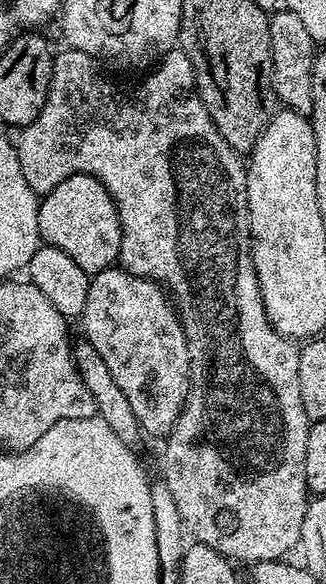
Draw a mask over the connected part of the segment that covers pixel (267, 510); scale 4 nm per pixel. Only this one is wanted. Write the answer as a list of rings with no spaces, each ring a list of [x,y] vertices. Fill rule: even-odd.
[[[65,47],[65,52],[57,51],[52,62],[52,81],[46,94],[46,102],[34,118],[20,133],[16,144],[16,157],[22,166],[22,174],[37,194],[53,192],[58,185],[71,176],[93,176],[100,185],[108,191],[108,197],[116,203],[116,213],[120,219],[120,254],[118,264],[123,271],[131,276],[145,276],[147,280],[155,280],[157,284],[166,286],[174,301],[174,307],[180,317],[180,325],[184,327],[184,337],[188,343],[188,363],[190,365],[190,387],[188,398],[184,405],[182,419],[182,436],[178,442],[204,442],[200,450],[188,446],[163,445],[164,476],[163,483],[168,485],[168,493],[174,498],[180,516],[197,541],[233,561],[280,560],[292,547],[301,543],[300,531],[304,525],[304,509],[309,499],[308,483],[304,481],[304,463],[306,462],[306,438],[310,421],[302,406],[302,394],[298,390],[298,358],[300,348],[289,337],[281,336],[268,321],[264,309],[264,299],[260,293],[260,283],[252,265],[250,251],[250,229],[248,227],[248,169],[245,161],[218,134],[202,98],[196,93],[196,71],[182,50],[172,50],[159,61],[160,68],[153,67],[144,85],[132,92],[119,92],[102,73],[99,72],[97,61],[93,57],[79,52],[77,48]],[[240,356],[248,364],[240,364]],[[232,456],[244,458],[245,472],[236,472],[232,465]]]

